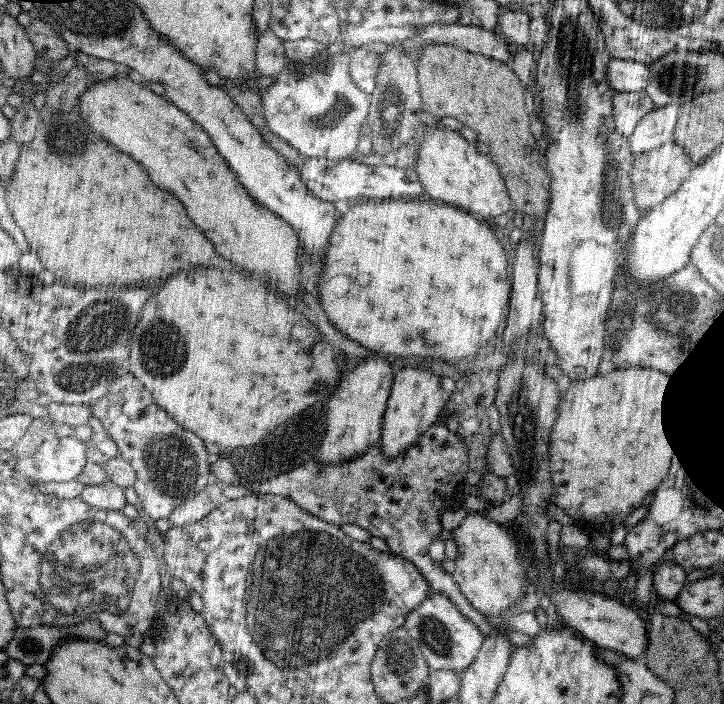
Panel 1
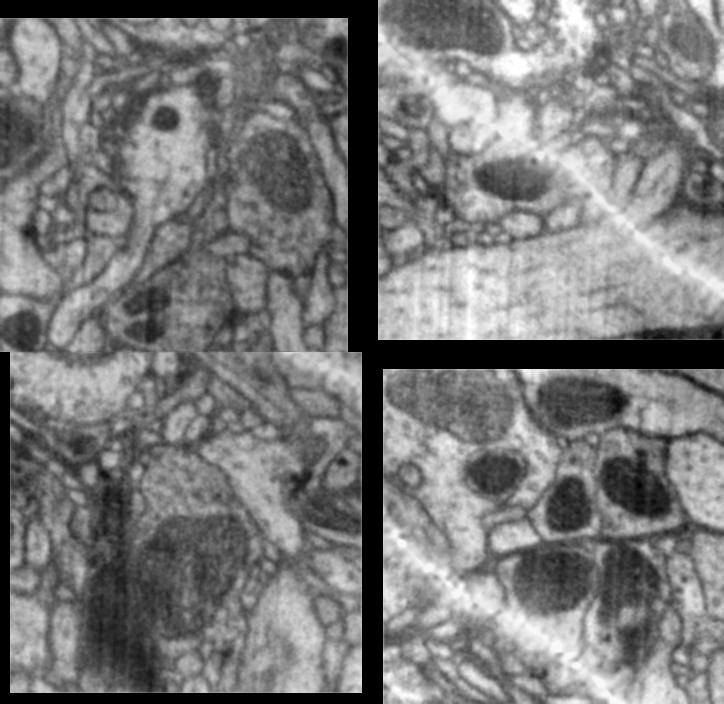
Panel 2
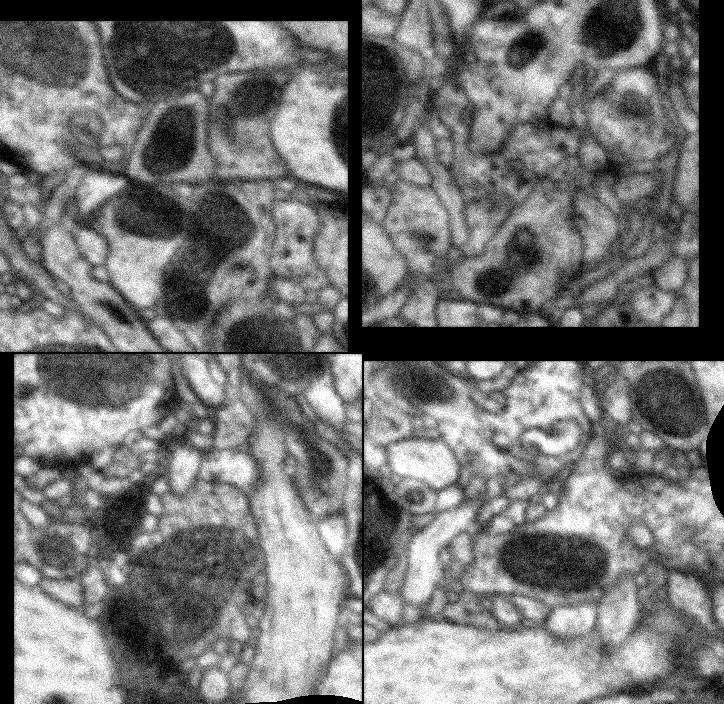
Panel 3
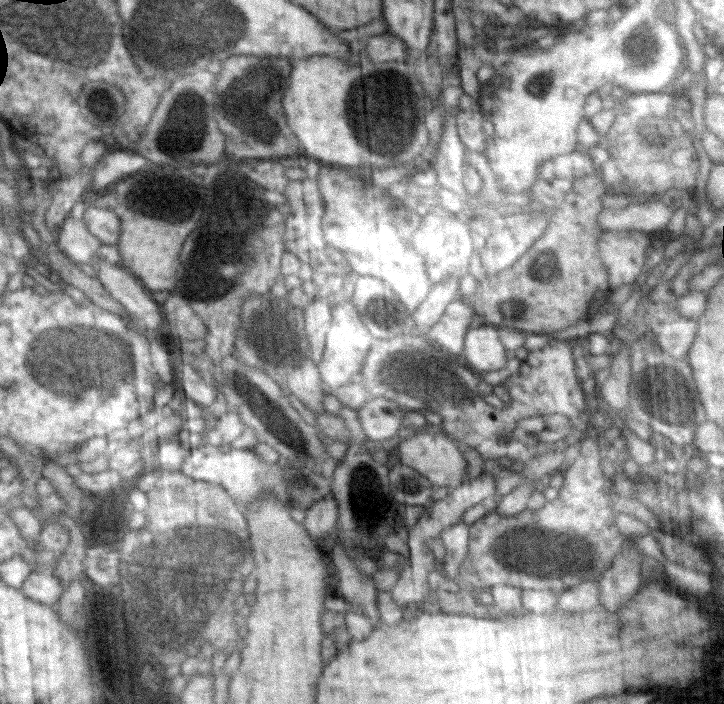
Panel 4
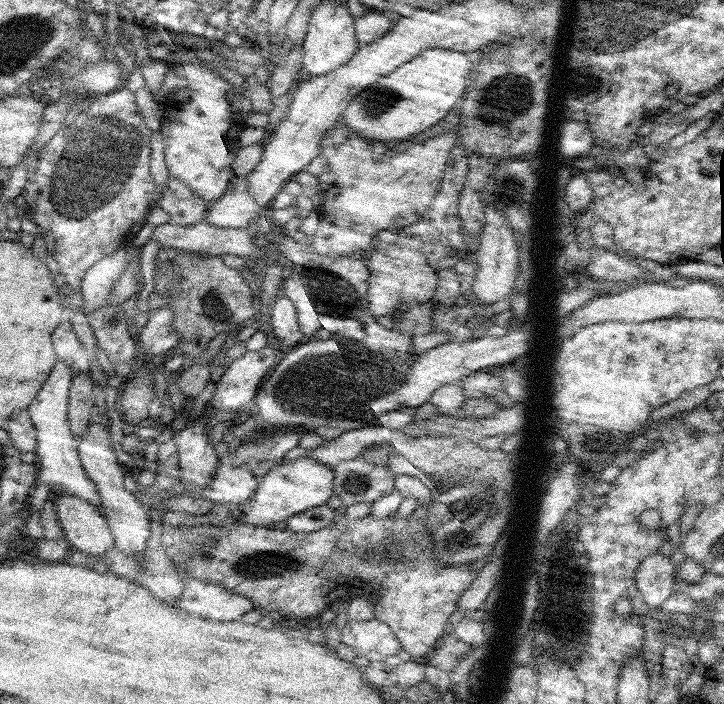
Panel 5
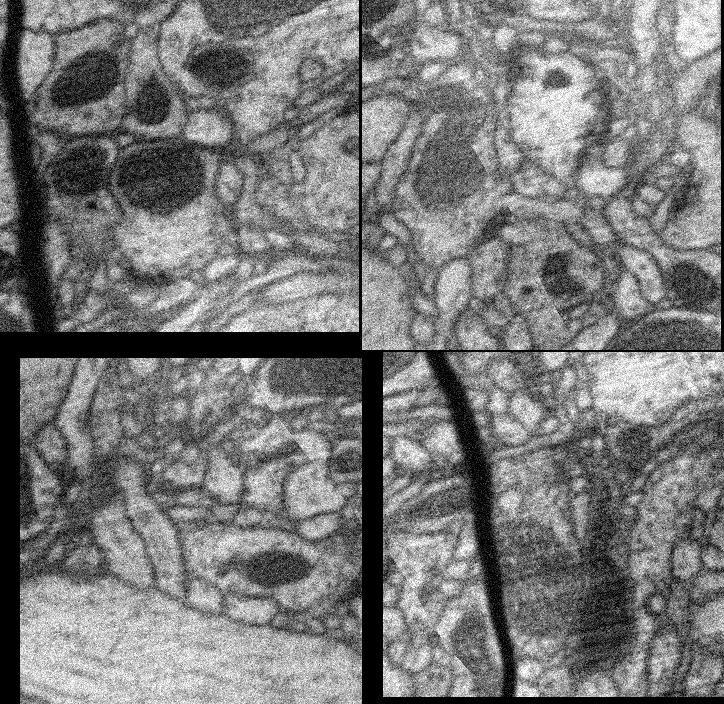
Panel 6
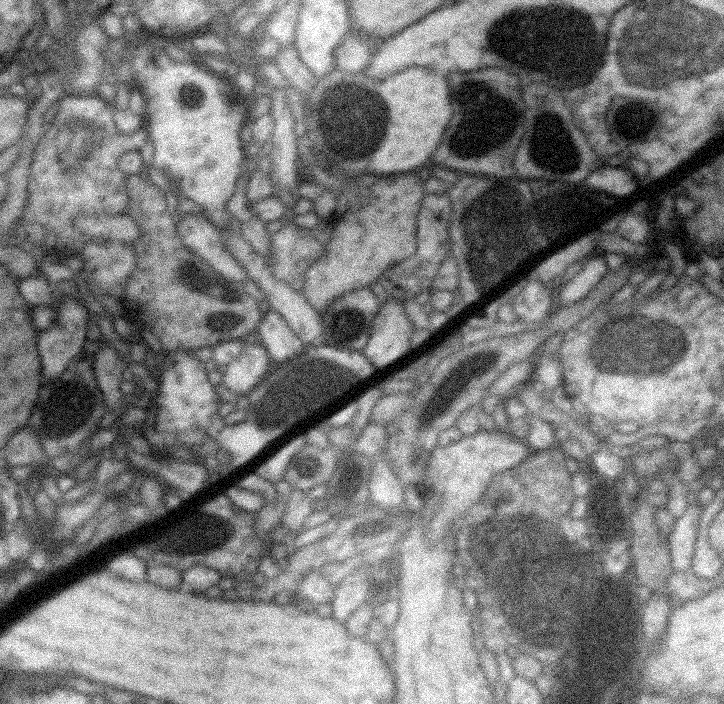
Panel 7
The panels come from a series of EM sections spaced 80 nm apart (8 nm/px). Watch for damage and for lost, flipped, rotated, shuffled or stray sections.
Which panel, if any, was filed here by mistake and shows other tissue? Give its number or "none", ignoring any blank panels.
1

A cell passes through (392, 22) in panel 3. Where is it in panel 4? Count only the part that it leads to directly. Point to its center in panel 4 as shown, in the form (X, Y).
(384, 47)

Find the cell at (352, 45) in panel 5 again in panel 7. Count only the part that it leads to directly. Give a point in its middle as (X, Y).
(323, 16)

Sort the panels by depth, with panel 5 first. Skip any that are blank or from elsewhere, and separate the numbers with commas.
5, 6, 2, 7, 4, 3

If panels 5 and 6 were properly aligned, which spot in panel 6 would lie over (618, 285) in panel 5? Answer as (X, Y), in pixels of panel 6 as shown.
(271, 269)

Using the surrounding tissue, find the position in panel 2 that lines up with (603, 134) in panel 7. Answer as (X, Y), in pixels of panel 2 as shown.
(522, 490)

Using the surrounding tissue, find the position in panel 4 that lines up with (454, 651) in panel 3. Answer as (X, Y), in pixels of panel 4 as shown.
(453, 642)

